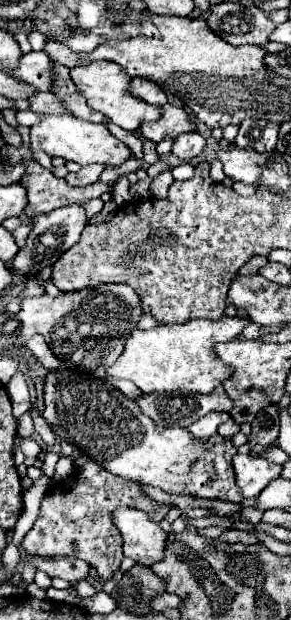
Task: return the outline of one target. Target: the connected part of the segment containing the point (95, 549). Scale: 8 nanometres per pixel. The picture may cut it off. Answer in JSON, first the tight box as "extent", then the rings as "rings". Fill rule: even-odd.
{"extent":[22,457,170,581],"rings":[[[80,457],[74,461],[75,472],[70,480],[70,488],[66,491],[50,491],[42,499],[40,515],[34,523],[34,527],[26,533],[22,547],[32,555],[44,555],[44,557],[64,557],[72,555],[78,559],[84,559],[92,567],[96,567],[102,581],[112,579],[114,571],[120,569],[122,561],[122,537],[120,531],[112,525],[110,513],[120,507],[136,507],[148,513],[150,519],[160,523],[160,519],[170,511],[170,505],[160,505],[152,499],[148,499],[138,483],[126,481],[122,477],[112,475],[102,465],[88,457]]]}

